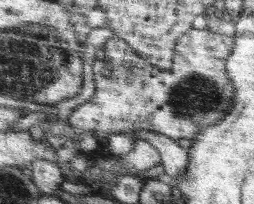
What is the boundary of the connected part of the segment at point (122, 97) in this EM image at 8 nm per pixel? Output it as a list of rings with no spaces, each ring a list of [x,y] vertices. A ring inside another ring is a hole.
[[[192,28],[186,35],[179,37],[175,45],[174,59],[168,69],[160,69],[159,66],[152,65],[147,58],[142,57],[131,45],[128,45],[118,36],[110,38],[103,46],[106,58],[96,59],[92,63],[93,79],[96,90],[88,101],[74,108],[71,112],[70,128],[68,134],[77,147],[78,154],[79,141],[83,133],[90,133],[98,140],[106,137],[106,131],[112,134],[129,135],[135,131],[152,131],[163,134],[177,141],[185,138],[193,140],[203,132],[203,129],[210,125],[215,125],[218,119],[222,119],[230,107],[232,101],[232,83],[226,77],[226,61],[230,51],[234,48],[235,38],[232,36],[216,34],[208,28]],[[110,69],[110,77],[104,76],[102,71]]]

